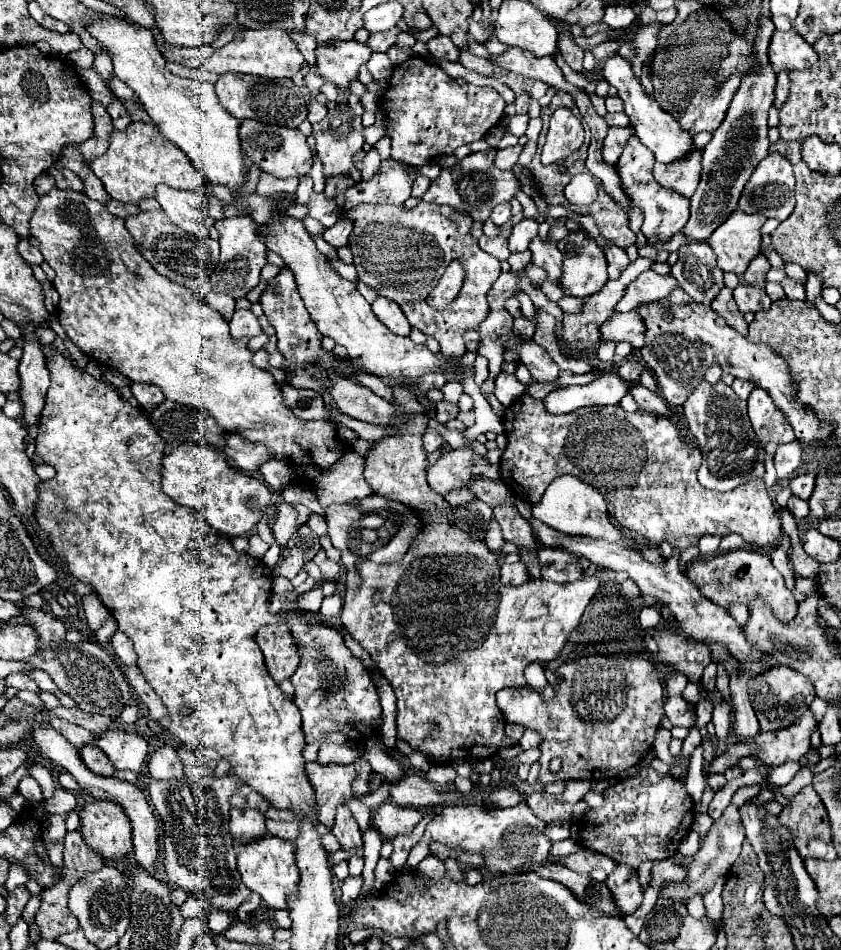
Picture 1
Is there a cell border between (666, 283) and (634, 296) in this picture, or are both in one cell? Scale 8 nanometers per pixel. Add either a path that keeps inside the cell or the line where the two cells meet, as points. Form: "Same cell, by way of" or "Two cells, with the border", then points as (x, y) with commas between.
Same cell, by way of (650, 291)

